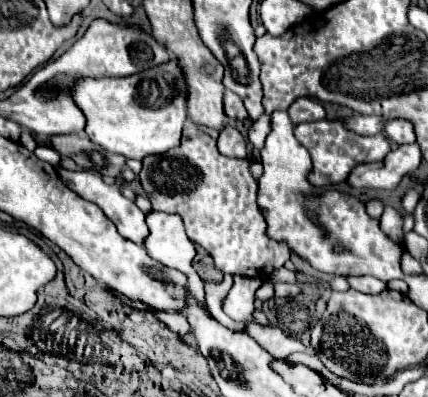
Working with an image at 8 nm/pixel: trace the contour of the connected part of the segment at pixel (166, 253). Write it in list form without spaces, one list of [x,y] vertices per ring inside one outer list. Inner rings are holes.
[[[151,210],[145,216],[145,220],[147,220],[147,226],[149,226],[149,236],[143,242],[147,254],[155,262],[159,262],[167,268],[181,270],[187,278],[189,288],[193,290],[193,294],[205,306],[205,302],[203,302],[203,294],[205,294],[203,280],[197,276],[197,272],[191,266],[193,256],[195,256],[195,246],[187,238],[181,218],[175,216],[175,214]]]

